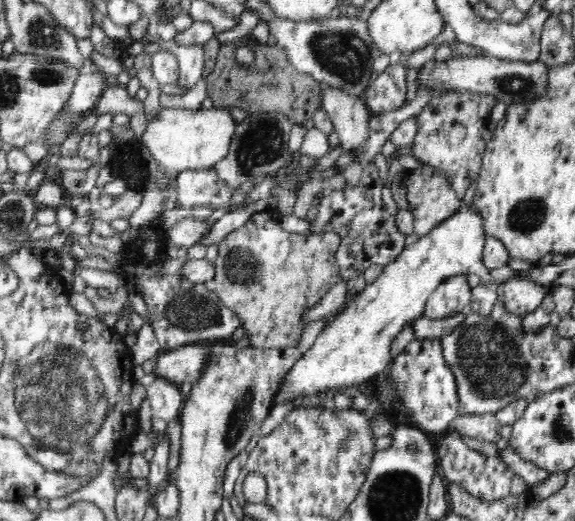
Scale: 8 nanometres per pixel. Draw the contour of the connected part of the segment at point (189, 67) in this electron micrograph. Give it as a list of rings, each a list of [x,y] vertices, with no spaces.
[[[174,39],[160,40],[155,43],[145,43],[144,53],[154,55],[160,50],[168,50],[176,55],[179,62],[179,75],[177,84],[182,88],[190,89],[201,78],[204,68],[204,51],[203,44],[196,46],[182,46],[176,44]]]

